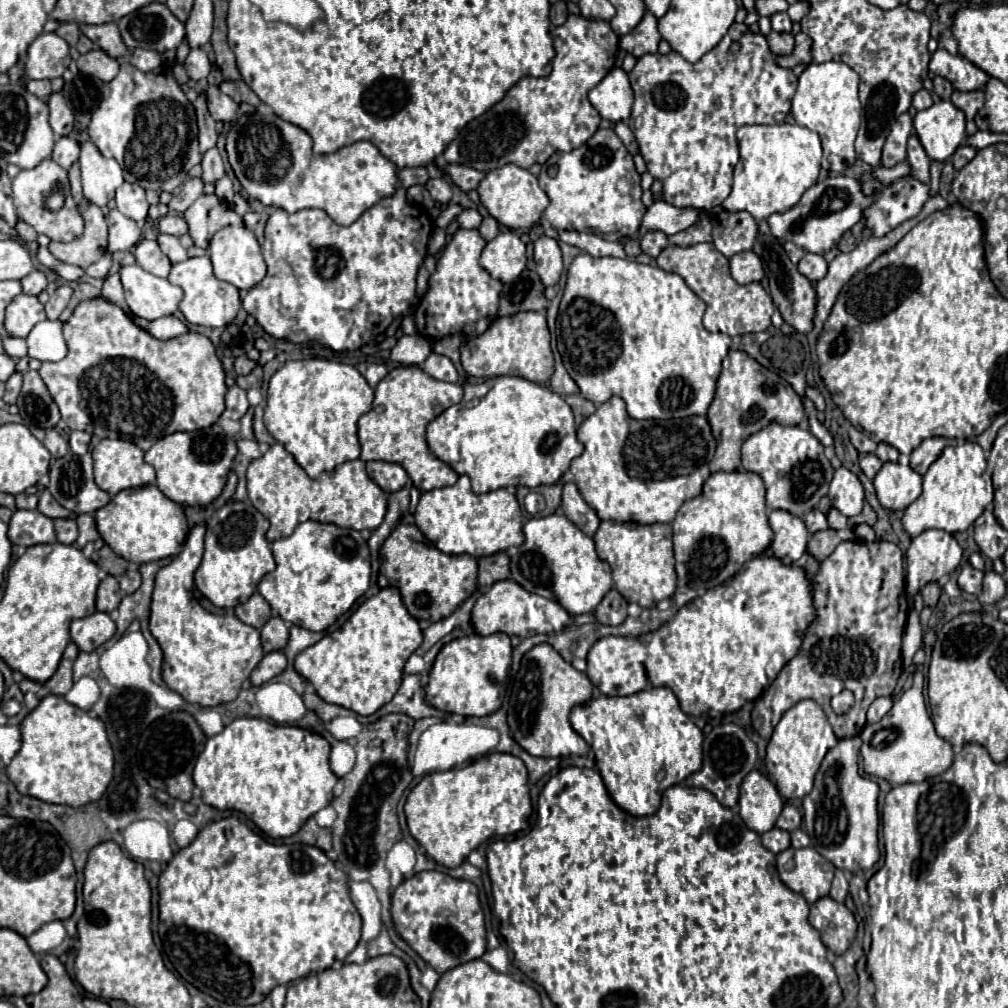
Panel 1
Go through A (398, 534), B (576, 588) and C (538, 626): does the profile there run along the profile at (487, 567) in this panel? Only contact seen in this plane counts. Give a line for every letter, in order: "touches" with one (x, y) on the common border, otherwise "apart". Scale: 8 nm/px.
A: touches (477, 573)
B: touches (509, 563)
C: touches (496, 582)

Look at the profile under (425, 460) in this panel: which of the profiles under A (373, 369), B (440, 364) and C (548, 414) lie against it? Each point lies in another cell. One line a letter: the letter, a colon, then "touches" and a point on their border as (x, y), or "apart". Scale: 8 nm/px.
A: touches (381, 380)
B: touches (438, 378)
C: touches (432, 420)

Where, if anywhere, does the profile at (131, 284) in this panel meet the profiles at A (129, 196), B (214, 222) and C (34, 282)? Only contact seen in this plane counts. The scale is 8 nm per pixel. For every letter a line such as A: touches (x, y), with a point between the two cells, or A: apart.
A: apart
B: apart
C: apart

